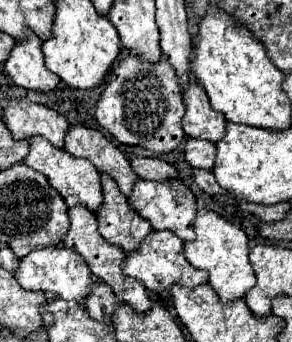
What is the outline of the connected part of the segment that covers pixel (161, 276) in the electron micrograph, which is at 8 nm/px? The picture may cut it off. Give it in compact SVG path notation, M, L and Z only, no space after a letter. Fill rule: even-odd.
M161 230L161 232L151 232L139 246L137 252L127 254L125 258L125 266L123 266L127 276L133 276L137 282L141 282L147 290L159 294L161 290L169 290L173 284L181 284L185 288L197 288L199 284L205 284L209 280L209 274L205 270L197 270L193 268L185 256L183 256L183 242L173 236L173 232L169 230Z

